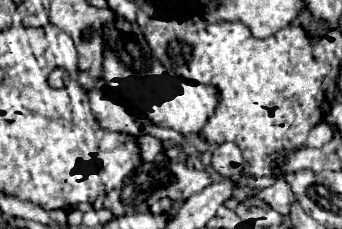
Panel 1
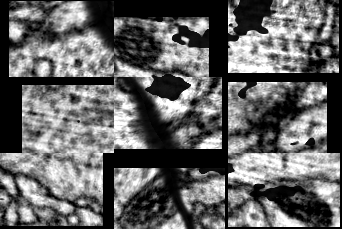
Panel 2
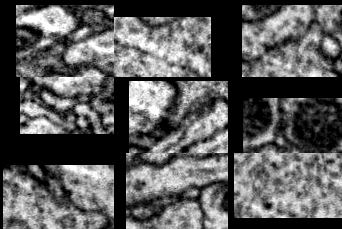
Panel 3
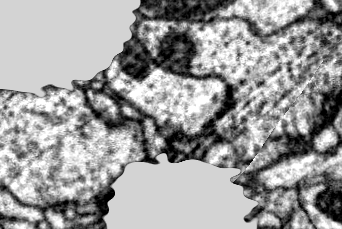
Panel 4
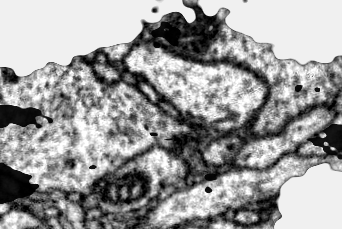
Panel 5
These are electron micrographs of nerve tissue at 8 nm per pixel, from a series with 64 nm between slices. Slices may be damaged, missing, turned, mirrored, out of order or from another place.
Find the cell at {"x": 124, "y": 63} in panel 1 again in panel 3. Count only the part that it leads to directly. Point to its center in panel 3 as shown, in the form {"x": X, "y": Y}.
{"x": 134, "y": 100}

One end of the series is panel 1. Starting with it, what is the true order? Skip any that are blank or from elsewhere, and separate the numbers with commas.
1, 4, 2, 5, 3

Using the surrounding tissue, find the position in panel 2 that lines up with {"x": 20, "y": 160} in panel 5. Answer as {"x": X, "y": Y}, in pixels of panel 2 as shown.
{"x": 34, "y": 162}

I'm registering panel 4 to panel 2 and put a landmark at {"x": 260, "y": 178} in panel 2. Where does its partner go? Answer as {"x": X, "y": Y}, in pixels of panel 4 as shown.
{"x": 307, "y": 181}

